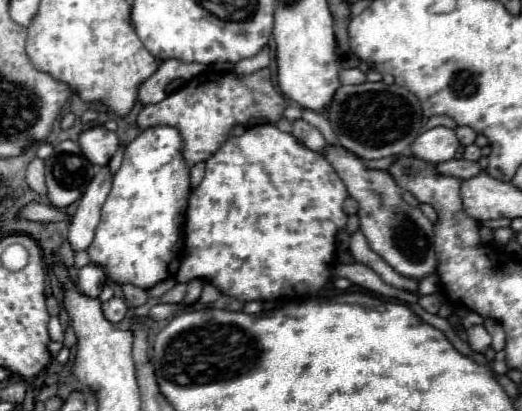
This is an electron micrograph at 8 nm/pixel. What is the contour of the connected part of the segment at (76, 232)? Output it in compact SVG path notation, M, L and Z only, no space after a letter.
M102 167L102 171L88 185L88 191L82 195L82 201L70 221L68 231L68 241L74 251L86 251L94 241L94 231L100 221L100 209L108 197L110 183L112 177L108 175L108 167Z

